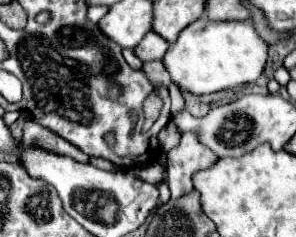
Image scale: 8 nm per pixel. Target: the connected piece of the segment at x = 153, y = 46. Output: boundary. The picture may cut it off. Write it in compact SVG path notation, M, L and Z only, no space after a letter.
M150 31L134 51L142 61L154 61L154 59L162 59L164 53L168 51L168 47L170 47L168 41L164 41L160 35Z

